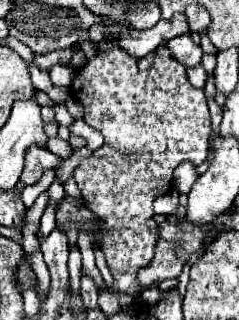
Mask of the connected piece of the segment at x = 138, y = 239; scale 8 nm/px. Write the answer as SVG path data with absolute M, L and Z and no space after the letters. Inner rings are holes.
M115 46L103 48L83 70L75 72L71 94L85 106L83 120L105 136L105 144L75 168L73 178L87 206L105 224L101 250L115 278L115 288L139 298L135 270L151 262L157 242L153 200L171 192L173 170L183 160L201 164L207 158L211 134L207 98L189 82L187 68L167 48L149 70L141 72L137 58Z

